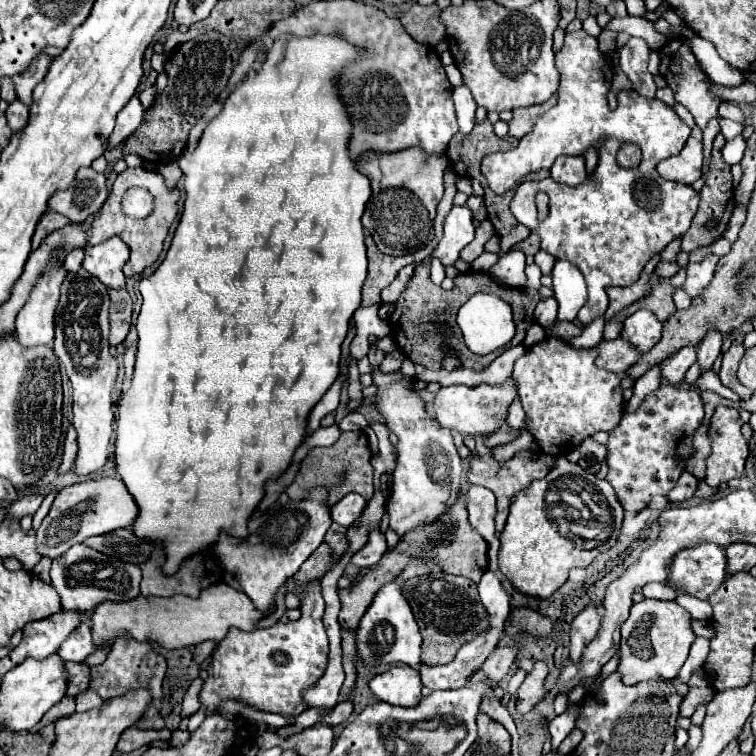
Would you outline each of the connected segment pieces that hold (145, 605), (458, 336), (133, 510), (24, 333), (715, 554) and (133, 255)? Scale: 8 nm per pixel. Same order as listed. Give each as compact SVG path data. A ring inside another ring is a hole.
M214 584L200 592L200 598L174 596L174 598L142 598L132 602L104 602L92 612L92 628L96 644L112 642L120 632L130 632L136 640L154 640L164 648L184 648L196 646L204 640L220 642L226 632L236 626L240 630L254 630L256 622L264 614L254 608L250 598L226 584Z
M428 262L416 264L416 270L414 270L414 274L410 278L408 288L402 292L402 296L398 298L398 306L394 306L392 314L388 316L388 324L392 328L392 338L394 338L394 342L398 342L398 348L414 364L422 364L422 366L426 366L430 370L440 370L442 368L442 346L448 346L458 354L458 358L462 362L462 368L470 368L470 370L482 372L482 370L488 368L488 364L502 350L498 350L496 354L488 354L488 356L472 354L468 350L468 346L464 344L462 330L456 324L458 308L476 292L486 292L486 294L494 294L494 296L502 298L504 302L508 302L512 306L512 312L516 316L516 322L518 322L516 342L520 344L520 340L524 342L524 336L526 336L526 324L530 326L534 322L532 310L534 310L534 306L536 306L536 302L540 298L538 298L538 292L530 292L526 288L512 290L510 286L500 286L498 282L494 282L494 278L490 278L490 274L484 274L484 272L460 274L460 276L454 278L454 284L456 286L452 290L442 290L440 286L432 284L432 280L430 280L430 264Z
M108 476L108 478L98 478L98 480L90 478L84 482L66 486L56 494L52 510L48 512L48 516L42 520L38 528L36 548L42 556L58 558L72 544L84 542L90 536L108 534L118 528L130 528L132 522L136 522L138 512L140 510L132 494L128 494L124 482L120 482L118 476Z
M52 266L34 286L28 302L16 316L16 340L22 346L52 346L54 310L58 304L60 284L64 276L64 266Z
M700 542L692 548L684 548L676 552L676 558L668 564L668 582L672 582L676 588L682 588L688 596L708 600L726 580L728 560L724 558L724 548L716 546L712 542Z
M142 166L128 168L122 174L118 174L106 204L102 206L100 214L94 218L92 230L90 230L90 236L88 236L88 244L96 244L96 242L104 242L104 240L108 240L112 236L120 236L130 248L130 260L124 266L124 276L130 278L134 274L140 274L144 268L152 266L158 260L158 256L162 252L162 244L164 244L164 240L168 236L170 224L176 220L176 216L178 216L178 190L168 190L166 184L164 184L164 178L158 172L148 172ZM132 186L146 188L152 194L154 210L152 210L152 214L148 218L136 220L136 218L130 218L128 214L124 214L122 198L126 194L126 190L132 188Z

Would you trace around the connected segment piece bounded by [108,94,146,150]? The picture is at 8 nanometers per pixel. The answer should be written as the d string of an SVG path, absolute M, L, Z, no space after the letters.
M134 94L134 96L130 98L130 102L118 112L116 128L114 128L114 132L110 134L110 138L108 138L108 150L112 150L114 146L122 144L122 142L142 124L144 114L146 114L146 110L142 108L138 96Z

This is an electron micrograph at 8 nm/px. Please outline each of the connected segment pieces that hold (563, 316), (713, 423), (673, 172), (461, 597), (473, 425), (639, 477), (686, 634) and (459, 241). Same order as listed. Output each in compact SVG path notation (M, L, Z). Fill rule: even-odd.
M556 260L552 270L554 278L554 298L558 300L558 320L572 322L580 308L586 304L586 284L580 270L566 262Z
M716 406L710 418L712 454L706 458L706 484L718 486L732 478L744 476L744 462L748 458L748 444L740 432L740 416L736 408Z
M698 126L692 130L680 154L658 164L658 172L668 180L684 184L692 184L702 176L702 130Z
M446 572L416 576L404 582L404 596L408 598L420 626L424 664L436 666L452 662L460 646L468 644L476 634L488 630L488 612L478 598L476 584L468 578L452 576Z
M508 378L504 386L488 386L488 384L480 384L474 388L470 388L470 386L448 386L448 388L440 388L436 392L434 402L432 402L432 410L434 410L434 418L442 426L450 426L450 428L464 432L464 434L490 434L506 422L508 404L516 396L518 396L516 384L512 378Z
M662 384L658 392L646 396L636 412L624 412L620 424L610 432L608 448L608 476L606 480L616 490L624 510L640 512L650 504L652 496L664 496L676 486L684 472L684 462L692 454L692 434L704 416L698 390L674 390Z
M644 598L630 608L630 618L622 626L618 662L618 674L622 674L622 682L638 684L646 680L674 680L688 658L692 640L694 634L690 630L690 616L682 606L676 602Z
M454 206L444 222L444 236L434 248L432 256L438 258L444 266L454 264L460 258L460 252L474 238L472 212L468 206Z

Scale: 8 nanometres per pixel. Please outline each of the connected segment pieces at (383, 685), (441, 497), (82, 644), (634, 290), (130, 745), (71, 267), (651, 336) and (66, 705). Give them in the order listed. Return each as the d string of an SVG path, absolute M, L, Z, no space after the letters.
M392 666L370 680L372 694L394 706L416 706L422 698L420 688L420 674L410 666Z
M368 358L358 360L360 372L370 372L374 376L374 384L378 386L378 408L384 416L384 424L398 436L398 462L392 472L390 484L390 502L388 502L388 518L390 530L394 530L400 538L420 524L428 524L452 504L456 504L462 490L462 462L458 450L452 442L452 432L442 428L434 418L424 410L424 402L410 390L412 380L400 376L400 372L382 374L380 370L372 370Z
M82 622L58 648L58 654L66 662L84 662L92 652L96 650L94 638L92 638L92 628L88 622Z
M654 254L654 256L648 260L648 264L646 264L644 270L640 272L640 278L636 280L636 284L624 286L624 288L608 288L608 290L606 290L606 292L608 292L608 298L610 298L610 306L608 306L606 314L604 314L604 320L610 320L616 312L620 312L620 310L626 308L628 304L640 300L640 298L648 292L648 288L650 288L648 282L650 282L650 276L652 276L654 266L656 266L658 260L660 260L660 254Z
M132 726L132 728L122 732L116 750L118 752L132 752L132 750L136 750L140 746L146 746L146 744L154 742L154 740L168 742L170 738L172 738L172 732L168 728L162 728L162 730L140 730L140 728Z
M70 252L64 260L64 266L68 272L76 272L80 270L80 264L82 264L82 258L84 258L84 252Z
M638 310L624 322L622 338L632 342L638 350L648 352L662 336L662 322L650 310Z
M64 696L36 726L34 726L30 732L36 733L41 728L44 728L46 724L50 724L50 722L56 722L58 718L62 718L62 716L66 716L66 714L72 714L74 712L74 698L72 696Z

